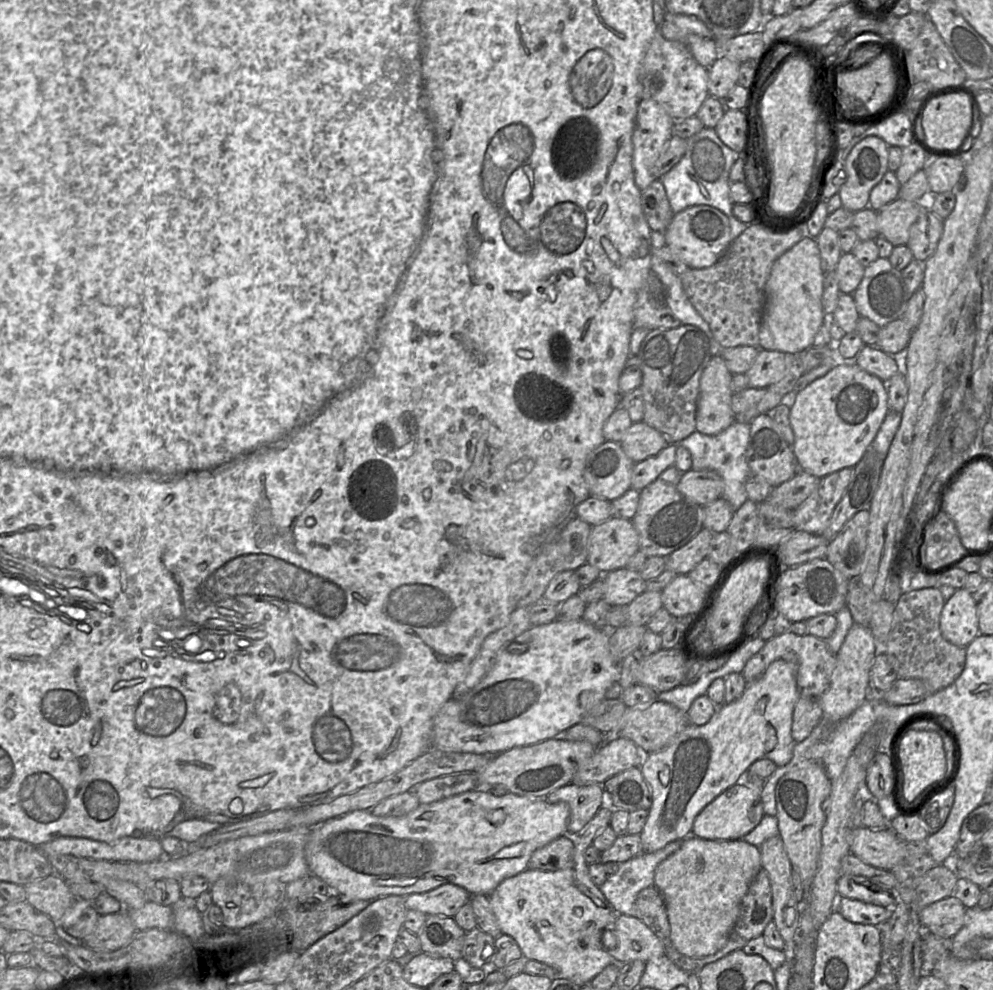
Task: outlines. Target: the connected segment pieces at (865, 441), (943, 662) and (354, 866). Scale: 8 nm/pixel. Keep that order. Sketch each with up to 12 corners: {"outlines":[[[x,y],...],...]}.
{"outlines":[[[838,360],[789,401],[799,471],[854,468],[889,412]],[[938,587],[903,591],[880,649],[898,679],[953,684],[965,648],[940,631]],[[477,787],[305,846],[343,901],[489,896],[570,807]]]}

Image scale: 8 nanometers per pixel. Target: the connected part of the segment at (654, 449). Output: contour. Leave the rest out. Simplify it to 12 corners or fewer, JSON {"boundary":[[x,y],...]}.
{"boundary":[[643,421],[632,423],[619,444],[634,463],[668,445]]}

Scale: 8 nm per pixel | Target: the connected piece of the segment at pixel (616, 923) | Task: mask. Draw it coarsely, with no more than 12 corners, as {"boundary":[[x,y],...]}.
{"boundary":[[618,915],[604,948],[618,964],[665,955],[660,939],[636,917]]}

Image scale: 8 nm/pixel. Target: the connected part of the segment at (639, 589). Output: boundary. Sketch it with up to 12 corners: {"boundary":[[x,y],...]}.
{"boundary":[[620,568],[602,576],[604,601],[627,606],[646,590],[639,572]]}

